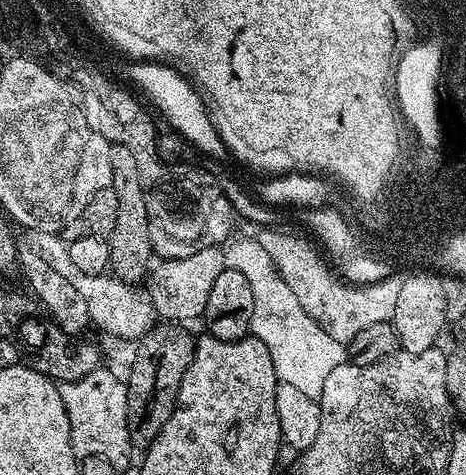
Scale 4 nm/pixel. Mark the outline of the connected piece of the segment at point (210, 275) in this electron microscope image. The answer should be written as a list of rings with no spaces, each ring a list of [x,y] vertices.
[[[220,246],[197,250],[189,257],[156,262],[148,270],[145,281],[148,289],[146,289],[147,298],[156,316],[169,323],[198,320],[202,316],[206,302],[209,301],[214,282],[225,267],[224,250]]]

